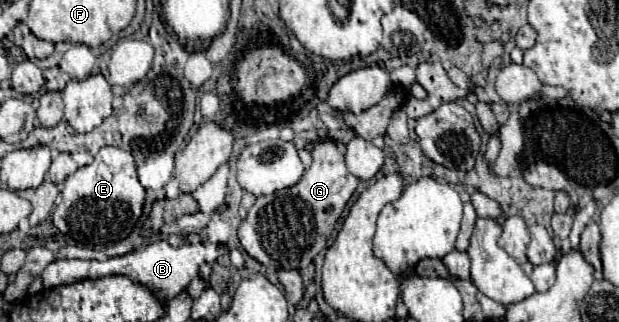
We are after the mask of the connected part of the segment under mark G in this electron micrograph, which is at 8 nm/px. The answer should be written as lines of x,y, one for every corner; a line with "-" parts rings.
317,142
311,154
313,164
305,170
303,178
291,188
259,196
239,226
241,246
251,258
267,268
305,270
313,264
315,256
327,246
337,218
359,184
359,180
345,168
343,152
335,142

